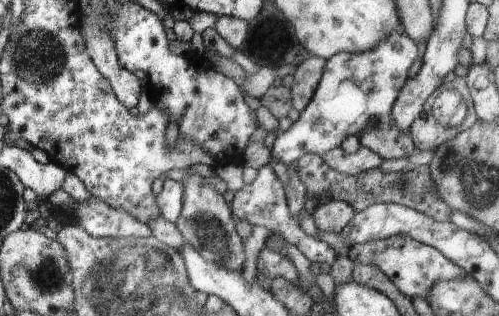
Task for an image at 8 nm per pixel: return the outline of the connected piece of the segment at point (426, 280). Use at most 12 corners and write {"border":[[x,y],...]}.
{"border":[[392,235],[350,248],[406,297],[465,272],[440,250]]}

